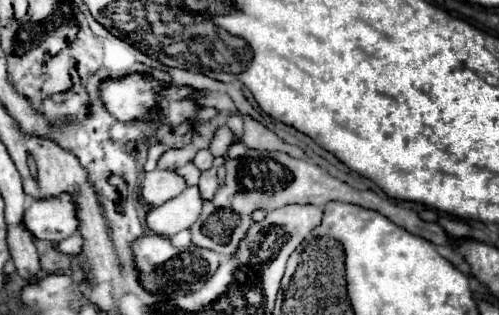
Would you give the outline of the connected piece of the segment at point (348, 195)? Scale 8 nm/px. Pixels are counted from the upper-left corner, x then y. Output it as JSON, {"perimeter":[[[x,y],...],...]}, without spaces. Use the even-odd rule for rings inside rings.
{"perimeter":[[[280,151],[268,153],[266,157],[260,155],[260,157],[226,159],[226,183],[220,185],[220,189],[216,191],[216,197],[212,201],[204,203],[204,211],[192,227],[192,243],[198,247],[206,247],[206,249],[224,253],[224,255],[232,255],[238,249],[238,241],[246,235],[246,229],[252,223],[250,213],[254,209],[272,209],[272,207],[282,207],[288,203],[312,203],[312,205],[322,207],[322,205],[326,205],[326,201],[344,201],[344,203],[356,203],[364,209],[374,209],[374,211],[382,213],[384,217],[388,217],[392,223],[410,231],[412,235],[418,235],[426,241],[432,241],[432,243],[444,245],[444,247],[454,245],[454,239],[438,223],[426,223],[412,209],[404,209],[404,207],[392,203],[390,199],[382,199],[374,191],[358,191],[358,189],[350,187],[348,183],[342,183],[336,177],[328,175],[328,171],[324,171],[316,163],[310,163],[306,159],[294,159]],[[224,209],[234,211],[238,215],[238,223],[234,225],[230,235],[216,237],[216,233],[212,231],[214,229],[212,217],[220,217],[220,211],[224,211]]]}

